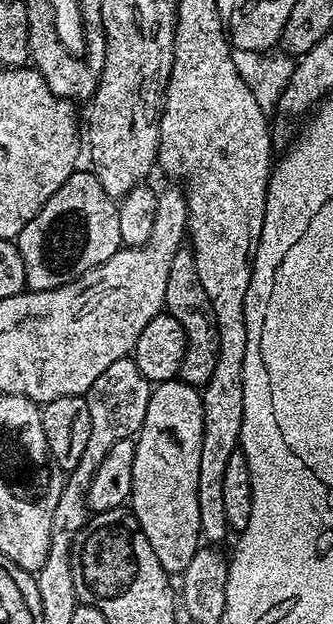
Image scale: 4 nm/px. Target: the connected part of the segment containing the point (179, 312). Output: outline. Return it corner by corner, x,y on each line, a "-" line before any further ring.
182,249
175,253
175,261
171,261
171,269
167,269
167,293
164,310
179,325
183,325
185,334
185,352
181,362
180,378
192,387
201,389
207,381
211,381
211,372
215,369
215,361
219,361
219,333
213,321
211,301
207,297
207,289
199,282
199,273
195,269
195,257
192,250

